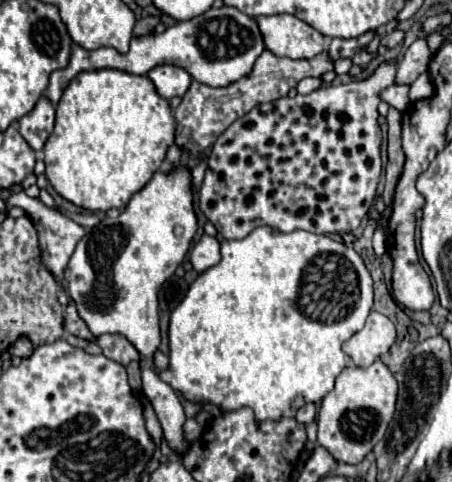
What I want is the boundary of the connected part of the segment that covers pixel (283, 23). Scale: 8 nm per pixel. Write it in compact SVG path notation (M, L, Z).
M292 14L260 16L258 26L266 48L276 56L310 60L324 50L324 36Z

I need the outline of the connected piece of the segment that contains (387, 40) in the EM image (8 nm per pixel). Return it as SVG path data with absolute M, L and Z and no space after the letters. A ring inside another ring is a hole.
M394 28L392 32L382 37L380 44L387 48L394 48L394 46L398 46L402 40L404 40L404 32L402 32L400 28Z

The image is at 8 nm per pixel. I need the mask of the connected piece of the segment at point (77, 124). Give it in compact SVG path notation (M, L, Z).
M94 70L94 72L80 72L64 90L58 106L56 106L56 126L54 132L50 134L50 138L44 144L44 162L46 162L46 178L50 180L52 188L66 200L70 200L72 204L86 208L86 210L110 210L110 208L124 208L130 200L132 194L136 194L138 190L142 190L150 178L154 176L154 172L160 168L160 164L166 158L166 150L170 144L174 144L174 130L176 130L176 122L170 110L170 104L166 98L162 98L152 80L148 76L136 76L136 74L128 74L122 70Z

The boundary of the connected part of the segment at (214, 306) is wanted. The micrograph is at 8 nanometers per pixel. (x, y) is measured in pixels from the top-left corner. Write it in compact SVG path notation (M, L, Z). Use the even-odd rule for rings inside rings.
M260 226L252 230L246 238L242 240L224 240L222 242L222 260L198 274L198 278L192 282L186 298L174 308L170 314L170 326L168 326L168 340L170 340L170 364L166 370L160 372L160 378L168 382L176 392L180 392L186 400L196 402L196 404L214 404L222 412L238 410L238 408L252 408L254 416L258 422L264 420L280 420L280 418L294 418L296 408L292 406L296 398L304 398L304 402L320 402L332 388L336 376L350 364L350 356L342 352L342 344L358 332L370 310L372 310L374 294L372 294L372 276L368 268L364 266L364 260L354 248L348 248L342 242L336 242L328 236L304 232L304 230L294 230L290 234L286 232L276 232L274 228Z

